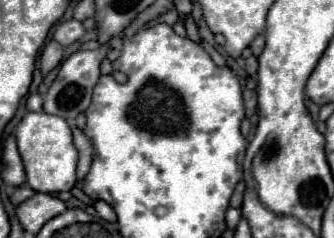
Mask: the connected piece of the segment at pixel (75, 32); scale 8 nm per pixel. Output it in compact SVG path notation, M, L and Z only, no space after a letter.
M67 20L67 22L63 22L63 24L57 26L53 38L55 38L61 46L69 46L69 44L77 42L77 40L83 36L83 32L85 32L85 30L83 30L83 24L81 24L81 22L77 22L77 20Z

